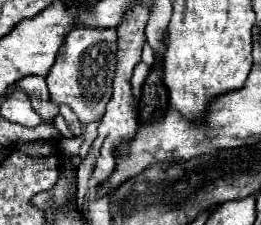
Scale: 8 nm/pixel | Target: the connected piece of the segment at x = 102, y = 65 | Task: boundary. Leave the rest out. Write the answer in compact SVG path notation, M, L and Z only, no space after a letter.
M80 27L70 31L56 55L56 63L46 75L50 99L58 105L68 103L82 123L90 123L100 117L112 97L112 81L116 75L118 33L116 29Z

